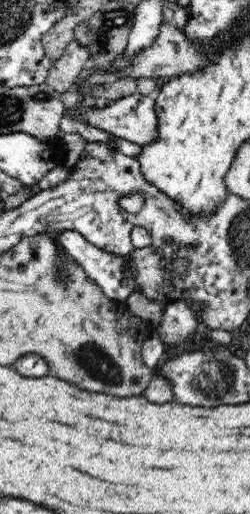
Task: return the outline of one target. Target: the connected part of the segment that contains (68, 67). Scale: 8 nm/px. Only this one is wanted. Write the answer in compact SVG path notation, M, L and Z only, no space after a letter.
M78 40L71 41L64 52L64 56L55 61L48 71L46 84L54 88L60 95L70 89L72 83L90 57L89 49L78 43Z

